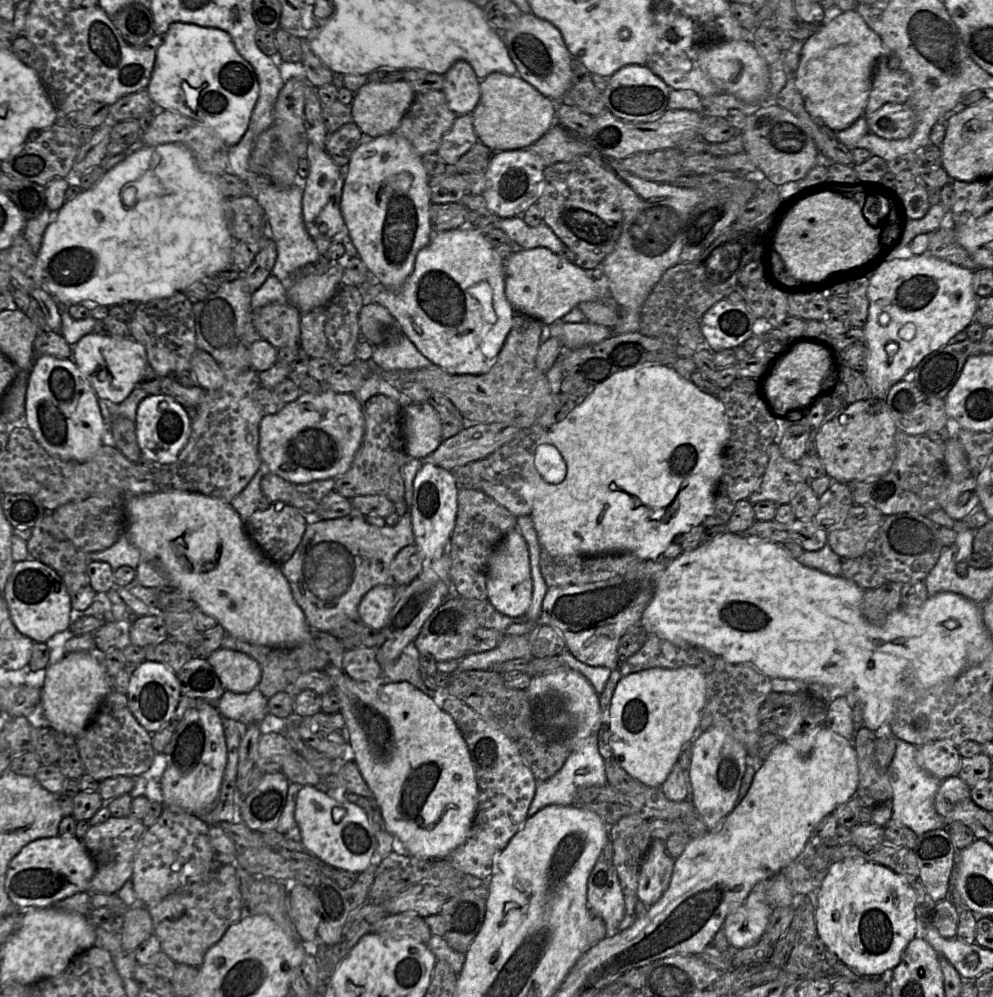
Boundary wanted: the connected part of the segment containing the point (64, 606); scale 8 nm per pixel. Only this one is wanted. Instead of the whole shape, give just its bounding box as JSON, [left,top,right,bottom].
[5,559,74,643]

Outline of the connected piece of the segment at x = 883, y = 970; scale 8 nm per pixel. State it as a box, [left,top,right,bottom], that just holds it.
[815,857,916,977]

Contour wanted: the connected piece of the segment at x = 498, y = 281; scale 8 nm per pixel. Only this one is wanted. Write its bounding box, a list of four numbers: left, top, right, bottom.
[365,227,515,375]

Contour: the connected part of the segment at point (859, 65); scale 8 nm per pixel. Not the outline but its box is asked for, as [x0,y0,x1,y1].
[795,10,882,132]

